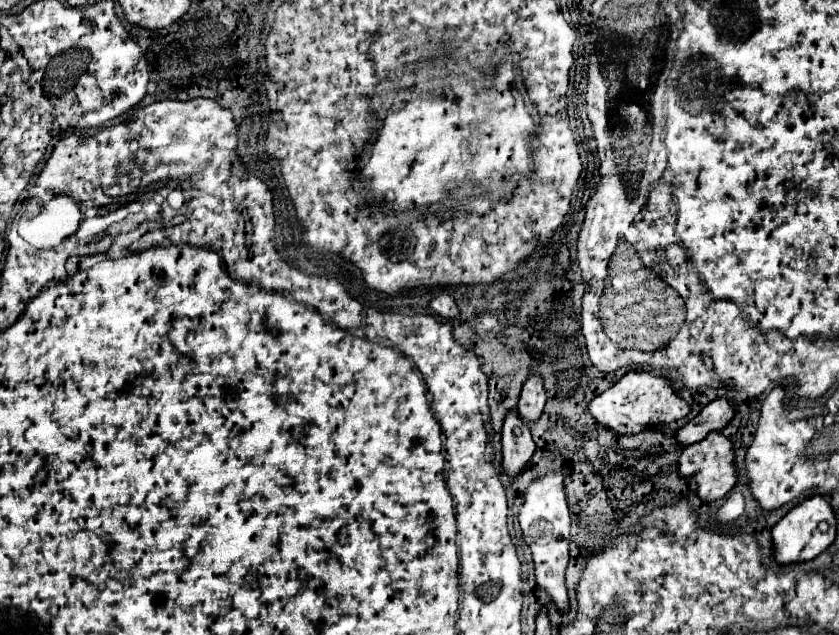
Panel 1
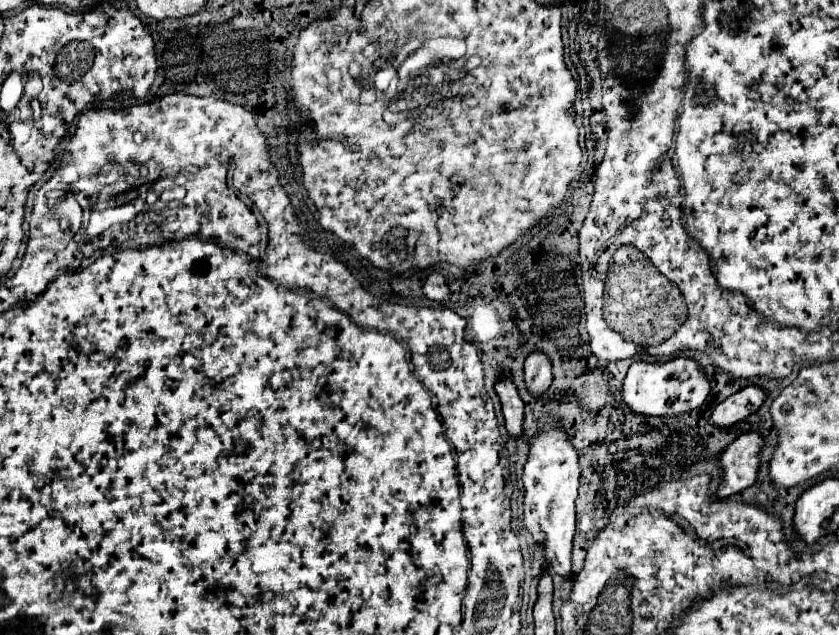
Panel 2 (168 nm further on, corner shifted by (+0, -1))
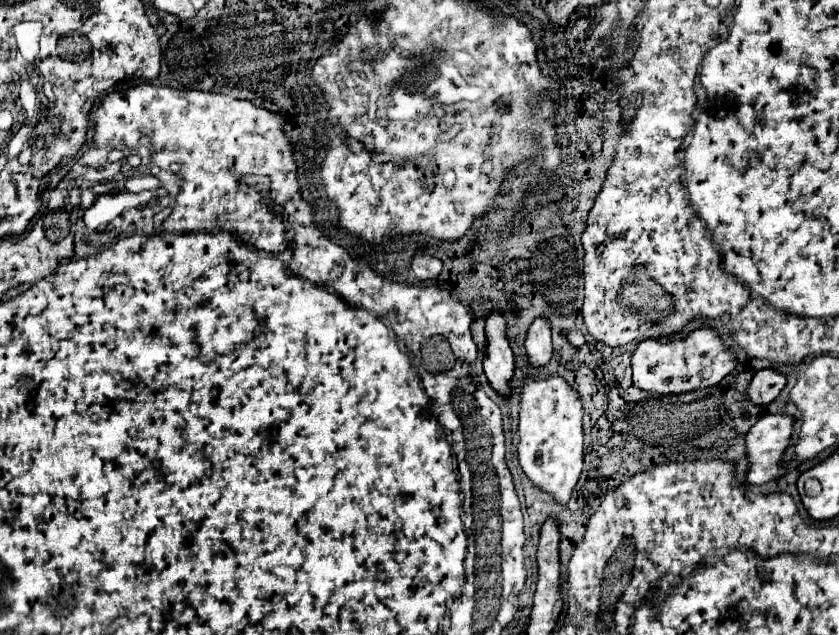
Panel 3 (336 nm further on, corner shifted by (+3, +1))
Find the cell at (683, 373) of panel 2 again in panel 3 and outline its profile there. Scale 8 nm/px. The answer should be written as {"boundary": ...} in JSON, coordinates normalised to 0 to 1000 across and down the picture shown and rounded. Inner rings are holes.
{"boundary":[[[836,513],[814,535],[766,535],[754,557],[754,605],[771,617],[814,620],[857,605],[857,598],[862,598],[864,589],[874,586],[878,573],[878,564],[869,554],[857,526],[845,513]]]}

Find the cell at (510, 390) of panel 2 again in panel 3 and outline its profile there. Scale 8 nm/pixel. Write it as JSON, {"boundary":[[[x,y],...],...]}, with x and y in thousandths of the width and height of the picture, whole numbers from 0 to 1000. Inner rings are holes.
{"boundary":[[[585,491],[578,504],[578,529],[580,529],[580,551],[576,567],[576,583],[585,602],[585,608],[595,617],[607,624],[607,598],[611,592],[611,554],[607,548],[602,529],[602,501],[597,491]]]}

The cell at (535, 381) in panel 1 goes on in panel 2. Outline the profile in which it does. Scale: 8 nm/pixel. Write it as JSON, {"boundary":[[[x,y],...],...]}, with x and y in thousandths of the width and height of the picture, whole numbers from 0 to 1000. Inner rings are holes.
{"boundary":[[[634,554],[625,573],[625,602],[627,614],[634,624],[646,624],[658,605],[656,567],[646,554]]]}

